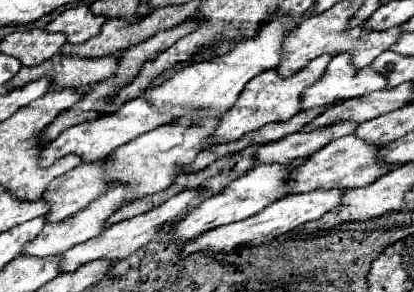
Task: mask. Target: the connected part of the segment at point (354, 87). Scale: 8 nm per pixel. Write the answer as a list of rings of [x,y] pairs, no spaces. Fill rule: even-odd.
[[[343,52],[333,56],[325,70],[325,76],[317,84],[313,84],[313,88],[307,88],[301,98],[301,106],[303,110],[307,110],[347,98],[365,96],[369,92],[385,88],[387,82],[387,76],[377,72],[373,66],[361,70],[355,68],[351,62],[351,54]]]

